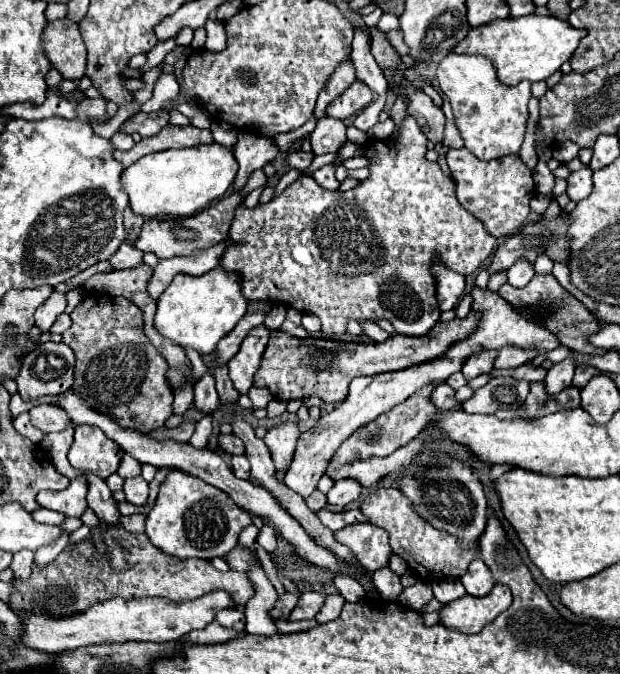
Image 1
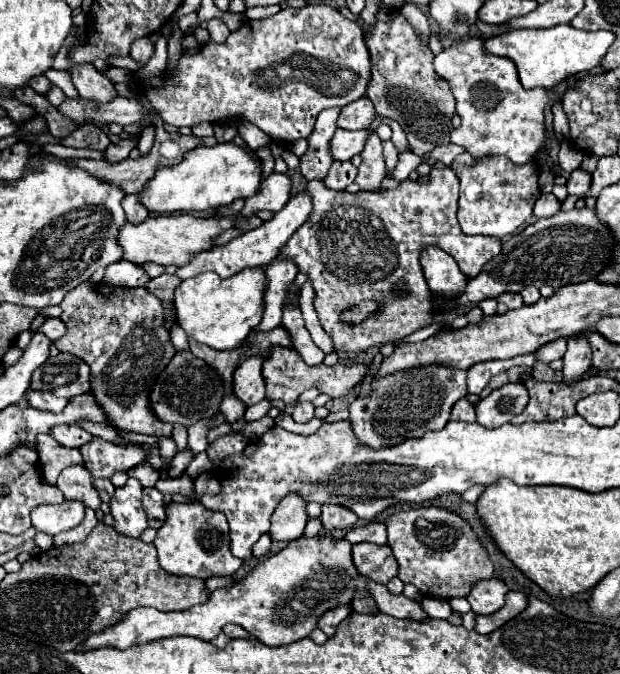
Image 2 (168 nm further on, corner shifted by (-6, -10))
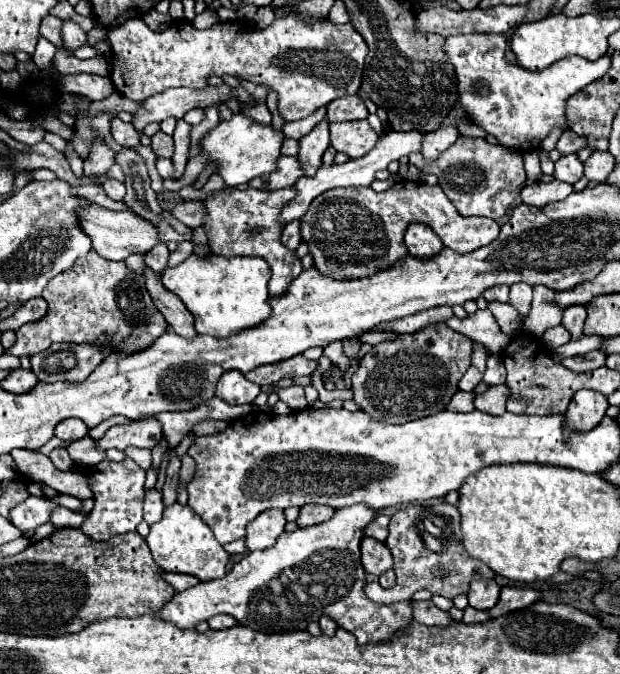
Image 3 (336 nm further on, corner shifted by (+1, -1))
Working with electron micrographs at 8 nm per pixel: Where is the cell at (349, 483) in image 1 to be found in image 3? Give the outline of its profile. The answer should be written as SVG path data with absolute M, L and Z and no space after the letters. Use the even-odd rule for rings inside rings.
M310 503L310 505L304 505L300 509L300 517L296 519L296 523L298 523L298 527L302 527L302 525L318 525L318 523L330 519L334 513L336 513L336 509L332 509L332 507L312 505Z

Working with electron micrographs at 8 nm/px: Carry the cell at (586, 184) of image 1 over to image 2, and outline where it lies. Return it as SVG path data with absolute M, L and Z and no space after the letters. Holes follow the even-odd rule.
M577 168L569 174L569 180L567 180L567 192L569 194L575 194L575 196L583 196L587 192L587 188L591 186L591 174Z

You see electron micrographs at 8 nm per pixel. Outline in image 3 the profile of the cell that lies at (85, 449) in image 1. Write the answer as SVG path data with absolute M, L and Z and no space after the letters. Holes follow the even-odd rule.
M142 419L128 425L110 427L102 439L94 441L98 451L118 449L124 451L126 447L142 447L152 449L162 437L162 425L156 419Z

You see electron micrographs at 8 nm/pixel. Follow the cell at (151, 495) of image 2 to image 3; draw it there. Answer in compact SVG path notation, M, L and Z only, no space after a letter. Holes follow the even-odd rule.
M148 489L144 495L144 521L154 525L162 519L162 511L164 511L164 503L162 503L162 493L158 493L156 489Z

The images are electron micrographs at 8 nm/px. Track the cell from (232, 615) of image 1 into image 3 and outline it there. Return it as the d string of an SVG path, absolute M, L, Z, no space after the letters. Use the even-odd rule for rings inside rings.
M214 615L212 619L208 619L210 629L230 629L234 625L238 625L238 621L230 615Z

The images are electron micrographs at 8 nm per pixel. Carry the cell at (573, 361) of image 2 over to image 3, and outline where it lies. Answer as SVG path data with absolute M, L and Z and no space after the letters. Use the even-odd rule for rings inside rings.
M568 307L568 311L564 311L562 325L568 329L572 341L584 335L584 321L586 321L586 307Z

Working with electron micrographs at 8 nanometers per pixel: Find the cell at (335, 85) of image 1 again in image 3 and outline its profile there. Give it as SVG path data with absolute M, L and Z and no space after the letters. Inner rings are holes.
M324 117L320 123L316 123L314 129L308 135L304 135L298 143L300 143L300 151L298 151L300 167L302 167L304 175L312 177L318 171L318 167L322 165L322 155L330 145L328 119Z

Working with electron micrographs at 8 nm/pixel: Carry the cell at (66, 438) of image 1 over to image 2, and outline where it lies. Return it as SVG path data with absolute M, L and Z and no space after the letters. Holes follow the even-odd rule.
M81 466L65 468L57 478L57 488L63 492L65 500L79 500L93 510L99 510L101 506L99 494L93 488L93 476L87 472L87 468Z

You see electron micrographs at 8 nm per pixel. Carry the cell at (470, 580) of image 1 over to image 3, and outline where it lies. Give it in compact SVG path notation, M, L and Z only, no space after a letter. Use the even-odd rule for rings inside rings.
M494 579L472 581L468 589L468 603L470 607L476 607L480 611L488 611L492 609L492 605L496 605L498 595L500 595L500 585Z

